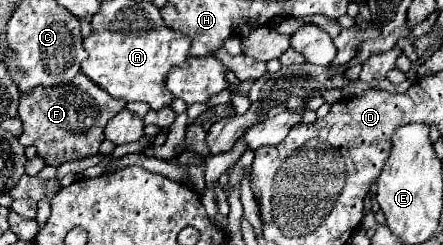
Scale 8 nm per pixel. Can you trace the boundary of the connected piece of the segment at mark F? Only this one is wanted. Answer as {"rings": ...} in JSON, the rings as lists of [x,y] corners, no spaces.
{"rings":[[[78,73],[68,85],[60,85],[60,89],[36,89],[36,93],[30,93],[28,97],[22,95],[18,117],[24,125],[24,133],[20,135],[20,143],[26,147],[34,145],[38,149],[38,157],[52,167],[98,155],[106,123],[124,107],[124,99],[110,97],[96,83]]]}

